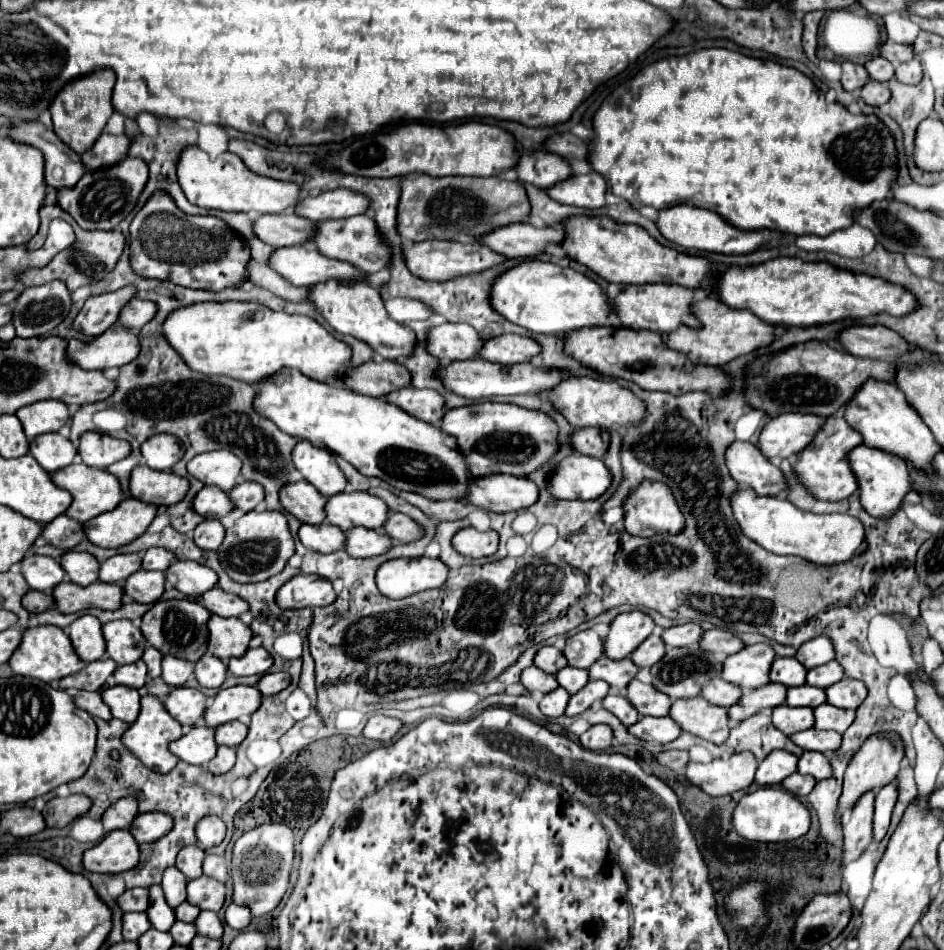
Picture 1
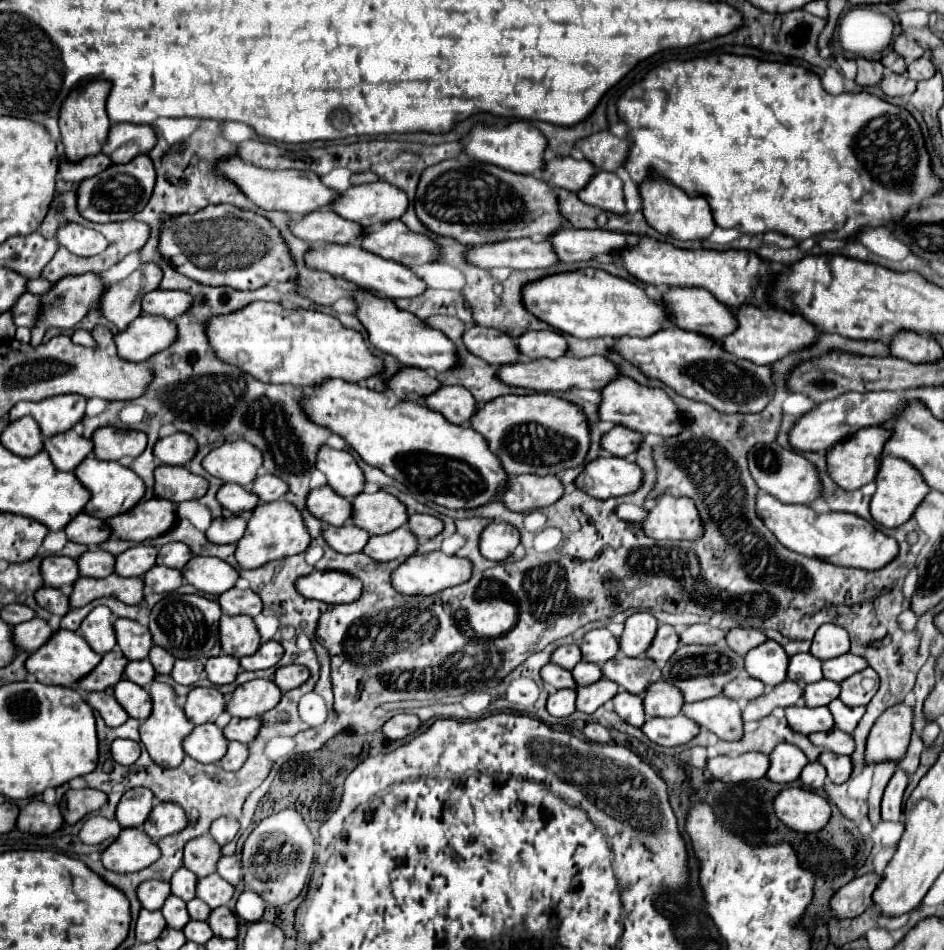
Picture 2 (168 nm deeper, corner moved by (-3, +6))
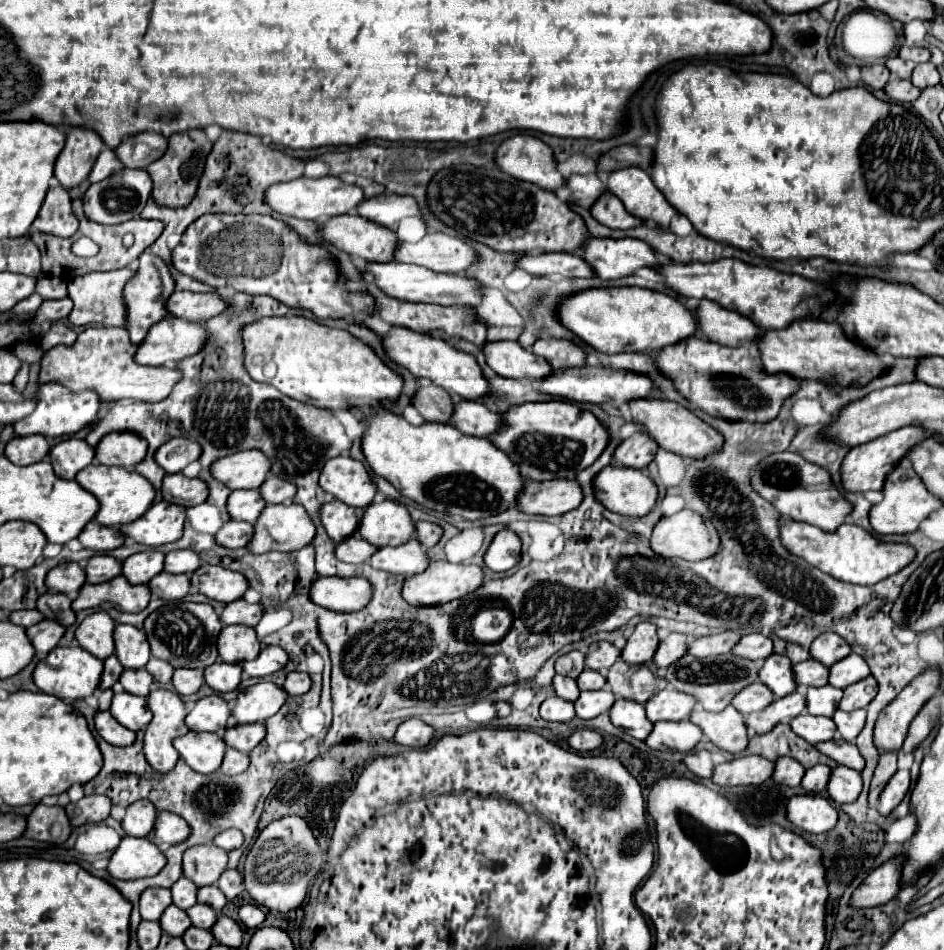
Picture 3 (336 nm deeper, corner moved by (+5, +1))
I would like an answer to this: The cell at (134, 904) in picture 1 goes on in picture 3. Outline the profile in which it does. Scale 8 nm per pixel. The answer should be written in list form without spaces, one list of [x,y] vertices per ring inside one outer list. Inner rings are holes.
[[[147,888],[139,898],[141,918],[143,920],[159,920],[165,908],[171,904],[171,892],[167,888]]]

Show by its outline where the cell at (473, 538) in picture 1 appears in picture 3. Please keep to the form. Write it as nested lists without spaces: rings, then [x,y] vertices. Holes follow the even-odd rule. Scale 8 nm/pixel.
[[[503,528],[495,534],[485,552],[485,566],[491,568],[493,572],[507,572],[519,562],[519,558],[521,558],[519,536],[513,530]]]

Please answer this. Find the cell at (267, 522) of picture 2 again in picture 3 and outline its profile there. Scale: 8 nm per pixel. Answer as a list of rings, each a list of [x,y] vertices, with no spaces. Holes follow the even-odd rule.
[[[265,506],[253,524],[253,536],[247,544],[251,554],[293,552],[311,544],[315,526],[303,506]]]

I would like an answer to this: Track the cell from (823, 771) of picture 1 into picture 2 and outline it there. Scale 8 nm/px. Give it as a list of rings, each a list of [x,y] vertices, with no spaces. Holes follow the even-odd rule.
[[[825,751],[821,757],[819,757],[819,763],[825,765],[827,769],[827,777],[831,783],[845,783],[849,777],[851,777],[851,771],[853,771],[853,763],[849,757],[845,755],[835,755],[831,751]]]

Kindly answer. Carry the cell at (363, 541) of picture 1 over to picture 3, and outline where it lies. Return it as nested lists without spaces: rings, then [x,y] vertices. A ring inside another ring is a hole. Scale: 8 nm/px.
[[[409,538],[401,546],[383,546],[371,558],[369,564],[377,570],[385,570],[391,574],[413,576],[427,568],[427,554],[421,550],[417,538]]]

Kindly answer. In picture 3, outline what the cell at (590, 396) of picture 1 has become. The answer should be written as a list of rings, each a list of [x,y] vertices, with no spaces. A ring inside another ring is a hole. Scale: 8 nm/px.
[[[637,398],[627,402],[629,412],[637,424],[645,428],[645,432],[659,444],[659,448],[675,452],[679,456],[707,456],[713,450],[717,450],[723,444],[723,436],[715,432],[711,426],[707,426],[703,420],[699,420],[695,414],[691,414],[685,406],[677,402],[669,402],[663,398]]]

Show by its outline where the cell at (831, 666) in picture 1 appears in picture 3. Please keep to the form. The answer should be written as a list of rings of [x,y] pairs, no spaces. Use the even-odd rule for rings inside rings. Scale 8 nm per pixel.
[[[849,654],[843,660],[839,660],[837,664],[829,666],[829,684],[833,688],[847,688],[849,684],[855,684],[863,678],[867,678],[869,666],[863,658],[859,658],[857,654]]]

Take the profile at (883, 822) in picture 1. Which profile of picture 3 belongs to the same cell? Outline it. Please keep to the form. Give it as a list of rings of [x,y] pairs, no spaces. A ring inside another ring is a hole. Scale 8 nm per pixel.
[[[897,770],[893,774],[893,778],[887,782],[887,786],[883,788],[883,792],[879,796],[879,806],[877,806],[879,814],[889,816],[891,810],[899,806],[899,802],[903,800],[903,796],[909,790],[909,782],[911,782],[909,770]]]

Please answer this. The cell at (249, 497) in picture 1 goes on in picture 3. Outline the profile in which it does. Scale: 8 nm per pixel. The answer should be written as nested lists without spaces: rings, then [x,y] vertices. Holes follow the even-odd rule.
[[[267,476],[267,480],[259,486],[259,494],[267,504],[281,504],[287,498],[295,496],[295,486],[277,476]]]

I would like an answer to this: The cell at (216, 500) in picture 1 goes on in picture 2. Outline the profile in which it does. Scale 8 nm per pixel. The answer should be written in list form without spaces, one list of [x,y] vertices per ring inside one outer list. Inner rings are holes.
[[[235,483],[223,485],[217,493],[217,499],[229,513],[235,513],[235,515],[249,513],[259,503],[257,495],[253,495],[249,489],[241,487],[241,485],[235,485]]]

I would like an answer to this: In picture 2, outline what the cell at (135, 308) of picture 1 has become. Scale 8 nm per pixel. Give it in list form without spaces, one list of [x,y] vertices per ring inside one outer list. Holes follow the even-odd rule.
[[[151,291],[143,297],[143,313],[147,315],[161,315],[167,319],[175,319],[183,315],[183,311],[189,311],[193,303],[193,297],[185,291]]]

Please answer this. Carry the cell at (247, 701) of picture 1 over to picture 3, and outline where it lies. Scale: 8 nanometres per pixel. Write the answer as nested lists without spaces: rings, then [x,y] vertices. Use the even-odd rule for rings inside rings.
[[[259,682],[239,692],[237,702],[233,706],[233,718],[237,724],[253,724],[263,722],[269,716],[277,714],[283,706],[287,694],[283,688],[271,682]]]

